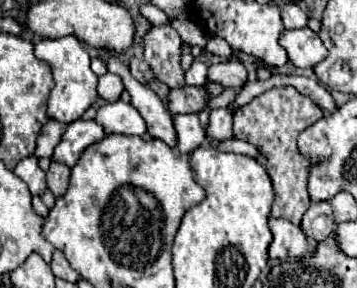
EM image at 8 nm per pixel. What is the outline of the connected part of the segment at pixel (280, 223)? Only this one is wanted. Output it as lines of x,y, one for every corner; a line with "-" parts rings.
270,217
268,219
270,231
274,235
268,255
270,259
286,261
286,259
300,259
306,253
306,235
300,231
298,225
290,223
282,217

